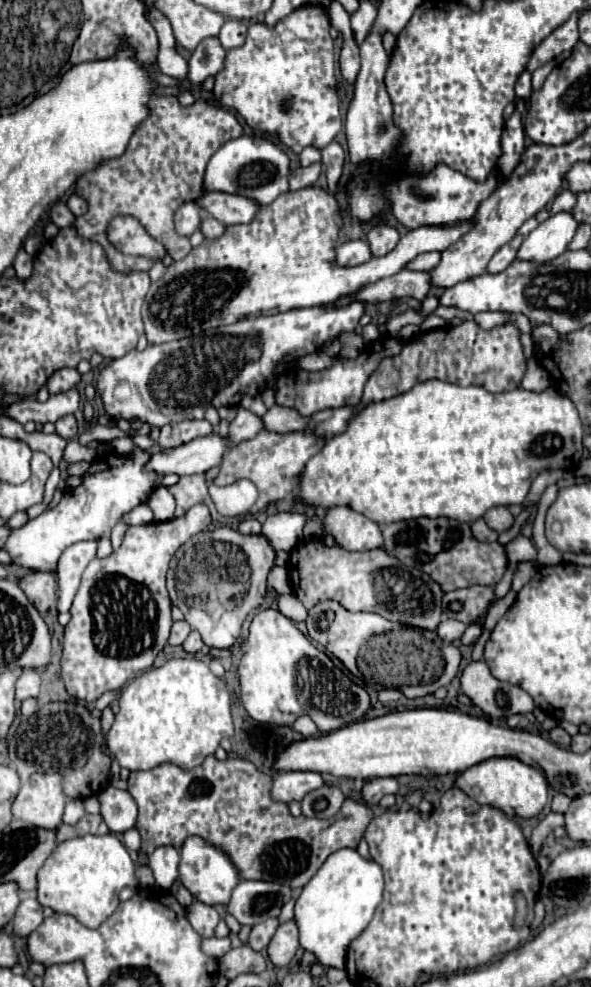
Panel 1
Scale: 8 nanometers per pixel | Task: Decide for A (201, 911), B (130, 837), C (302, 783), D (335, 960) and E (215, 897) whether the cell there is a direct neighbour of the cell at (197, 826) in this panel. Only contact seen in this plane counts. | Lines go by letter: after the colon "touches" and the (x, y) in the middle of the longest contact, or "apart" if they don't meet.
A: apart
B: touches (140, 837)
C: touches (272, 796)
D: touches (324, 861)
E: touches (218, 847)

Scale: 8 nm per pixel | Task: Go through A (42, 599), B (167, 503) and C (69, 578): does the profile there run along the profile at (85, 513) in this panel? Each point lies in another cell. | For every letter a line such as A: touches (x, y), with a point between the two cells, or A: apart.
A: touches (41, 571)
B: touches (151, 493)
C: touches (71, 545)

